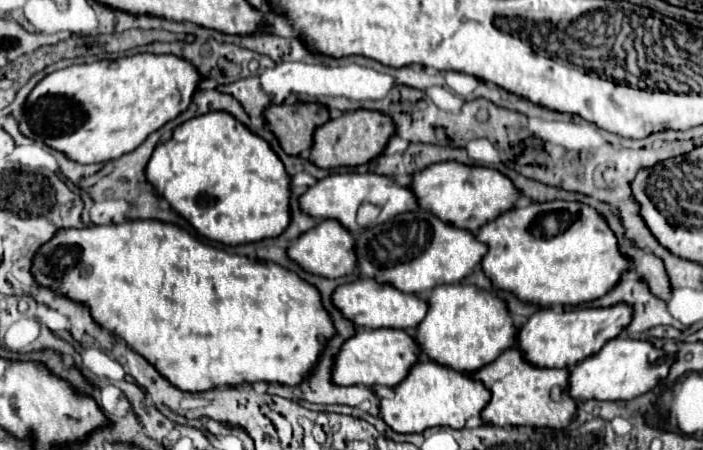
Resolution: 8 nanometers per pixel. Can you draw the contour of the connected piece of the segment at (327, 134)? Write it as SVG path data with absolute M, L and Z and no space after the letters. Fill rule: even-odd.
M355 110L345 112L343 116L329 120L321 128L315 130L313 146L309 154L309 162L313 162L317 168L329 170L329 168L341 168L341 166L359 166L367 164L371 158L379 156L387 144L387 140L395 134L395 124L389 116L381 112L371 110Z

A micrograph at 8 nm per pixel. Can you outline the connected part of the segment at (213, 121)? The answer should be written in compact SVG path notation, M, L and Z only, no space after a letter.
M207 112L179 124L167 142L155 146L147 166L145 178L157 194L169 202L171 210L185 218L201 236L229 246L257 242L279 236L289 224L289 178L281 160L269 144L251 134L239 120L227 112Z

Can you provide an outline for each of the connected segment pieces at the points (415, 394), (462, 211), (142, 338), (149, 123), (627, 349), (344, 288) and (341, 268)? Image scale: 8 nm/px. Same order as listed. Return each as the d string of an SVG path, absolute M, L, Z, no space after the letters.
M421 358L411 366L411 372L393 386L391 398L379 398L379 418L399 434L415 434L433 426L463 428L469 418L479 416L489 398L491 392L477 380L471 380L469 374Z
M459 162L431 164L431 168L415 172L409 188L415 194L417 206L421 210L427 210L445 224L451 224L467 232L477 232L483 224L491 222L501 212L513 208L513 202L519 198L519 192L513 186L513 182L499 170L481 166L469 168Z
M125 220L121 224L107 224L107 226L93 224L93 226L85 226L85 228L59 228L55 232L55 236L51 236L51 240L47 240L47 244L43 244L43 248L39 248L39 252L35 252L33 264L31 264L31 274L35 276L35 282L39 286L51 288L55 294L67 296L69 300L83 304L91 312L91 318L101 328L105 328L113 336L121 338L129 348L139 352L171 384L175 384L181 390L189 390L189 392L203 392L203 390L211 390L217 386L237 386L237 384L245 384L245 382L277 382L277 384L295 386L317 364L317 358L319 358L325 342L335 334L333 322L321 306L317 288L303 282L295 272L285 270L273 262L249 260L247 256L237 256L237 254L229 254L225 250L213 248L213 246L203 244L197 238L193 238L187 230L173 226L173 224L159 222L159 220Z
M135 54L135 56L127 56L127 58L117 58L117 60L99 60L99 62L91 62L91 64L73 64L69 68L63 68L63 70L55 70L47 76L43 76L43 80L39 80L35 84L35 88L31 90L31 94L27 96L25 100L25 114L29 118L29 126L35 134L35 140L41 140L45 146L65 154L69 160L73 162L79 162L79 164L95 164L95 162L107 162L107 160L115 160L127 152L133 152L151 132L159 130L165 122L173 120L177 114L181 114L189 102L191 102L191 96L193 92L197 90L197 84L199 84L199 74L197 70L187 62L187 60L181 60L177 56L155 56L155 54Z
M615 338L595 352L595 356L587 356L587 360L581 360L569 370L565 392L575 400L631 400L653 390L661 380L665 380L673 360L675 354L665 354L651 342Z
M359 278L337 286L331 294L333 306L359 328L399 328L413 330L427 314L427 302L423 298L403 294L389 284L379 284L373 278Z
M319 220L315 228L307 230L303 236L293 240L285 252L287 256L297 262L305 272L315 274L315 276L325 276L325 278L341 278L351 274L357 268L357 258L355 258L355 240L353 236L335 220Z

